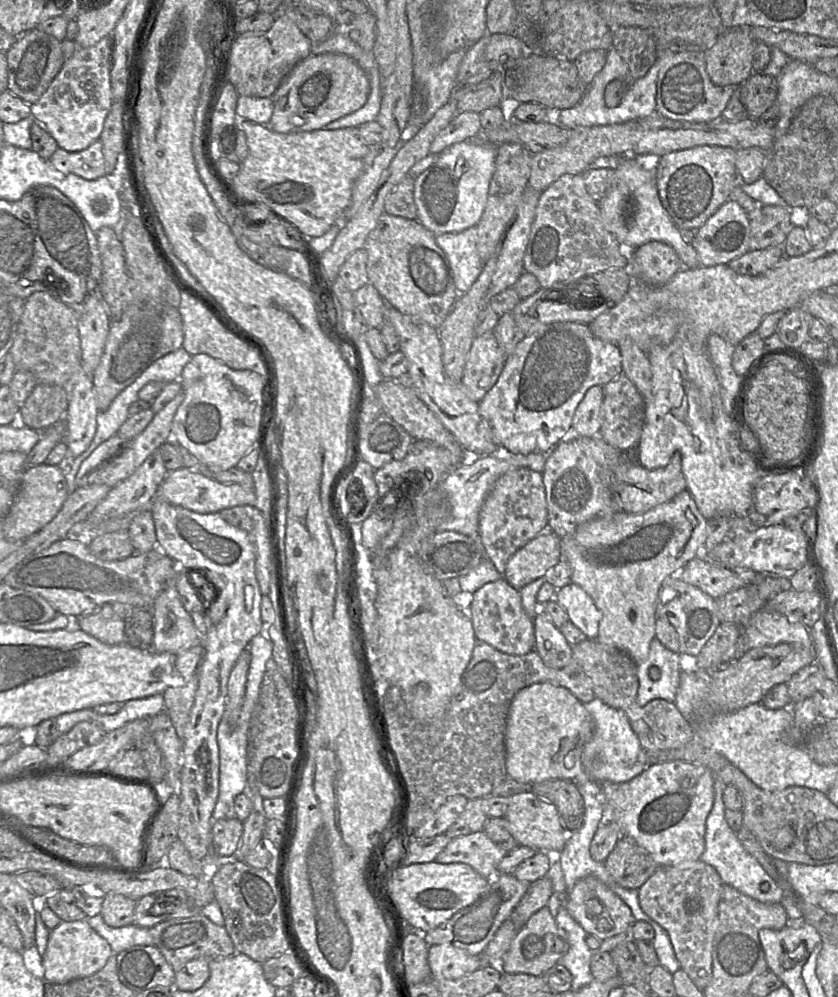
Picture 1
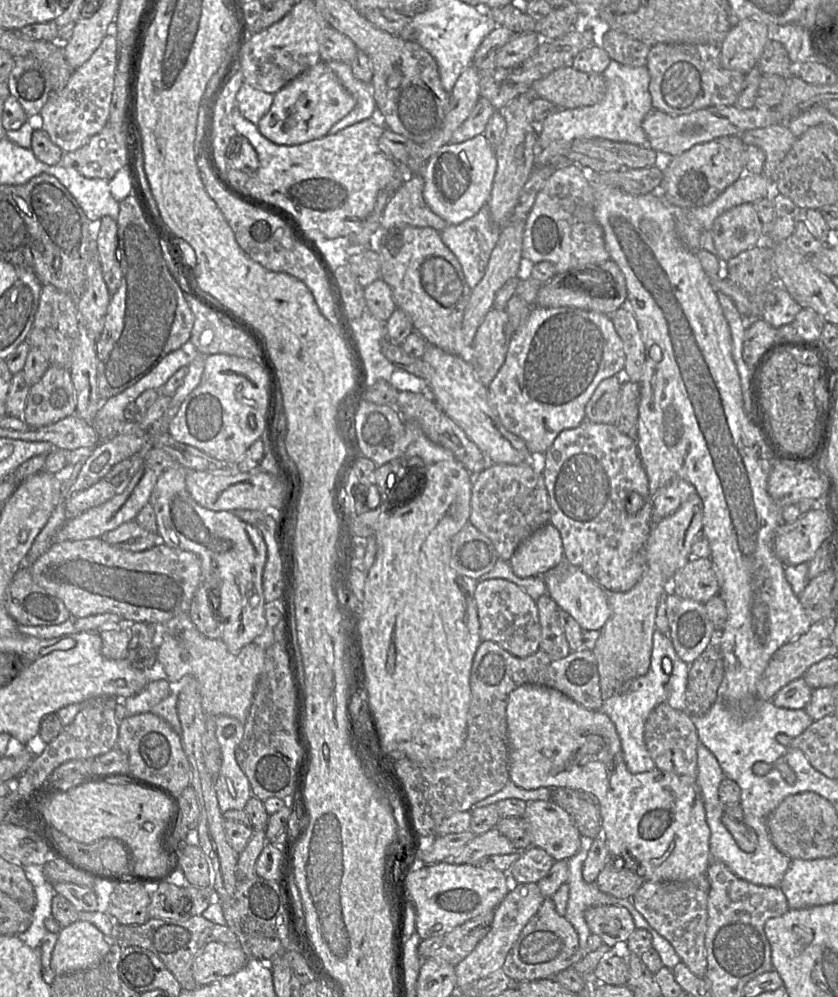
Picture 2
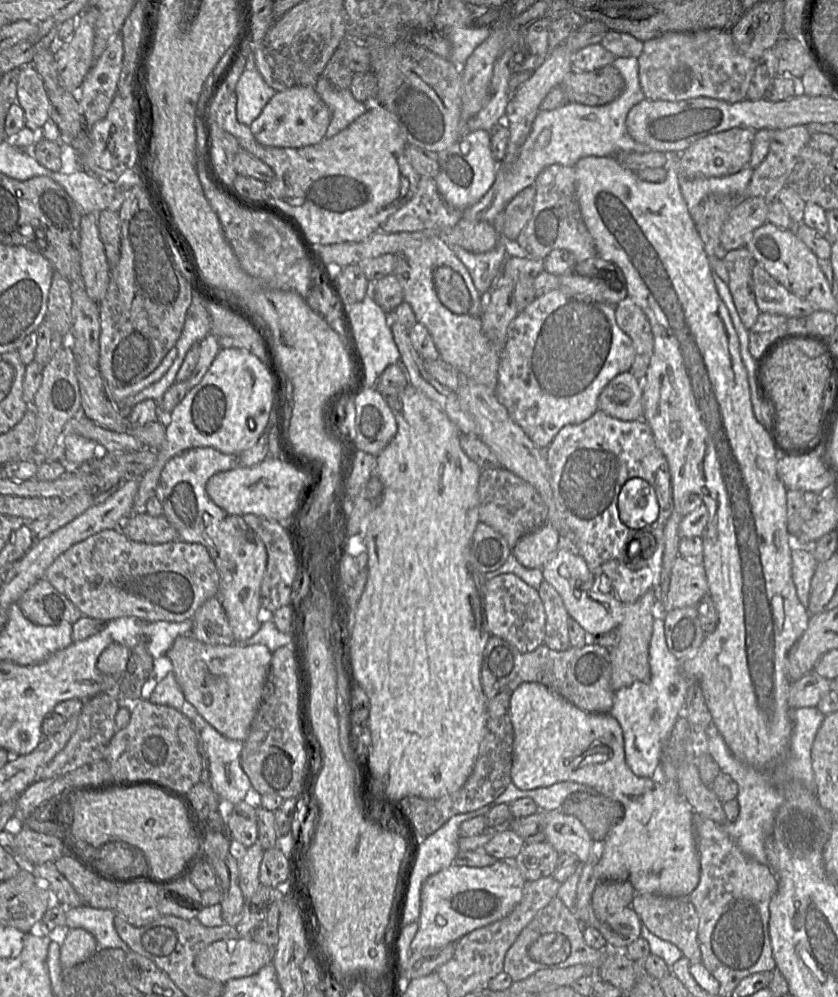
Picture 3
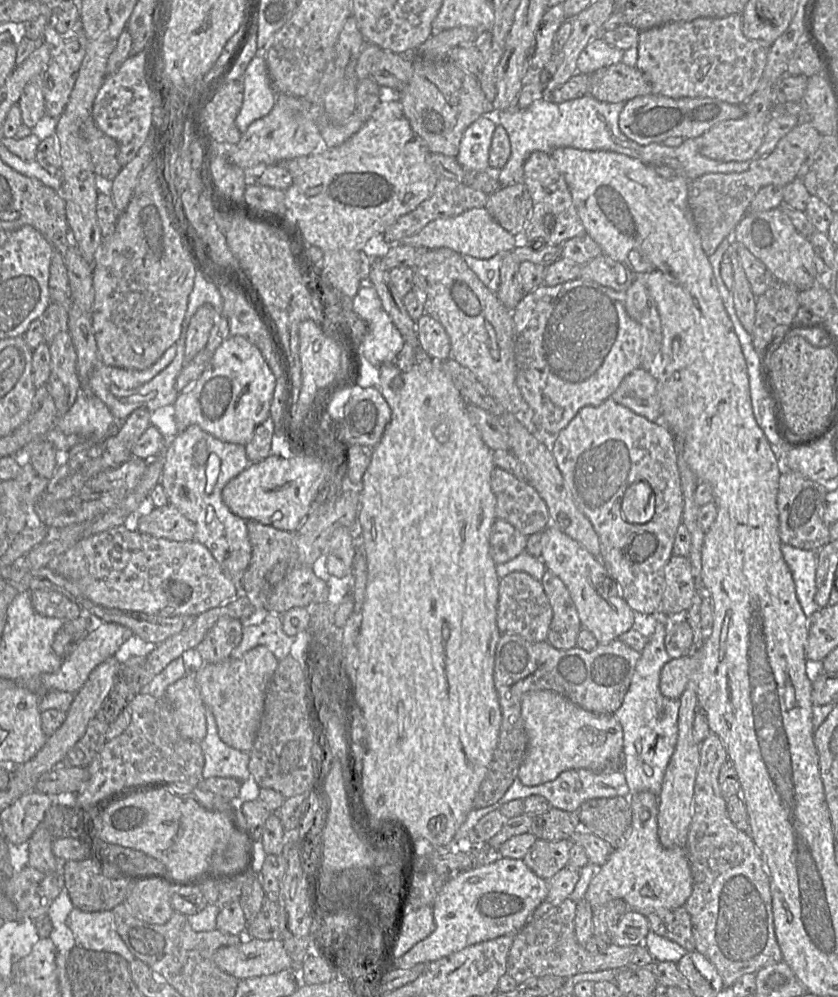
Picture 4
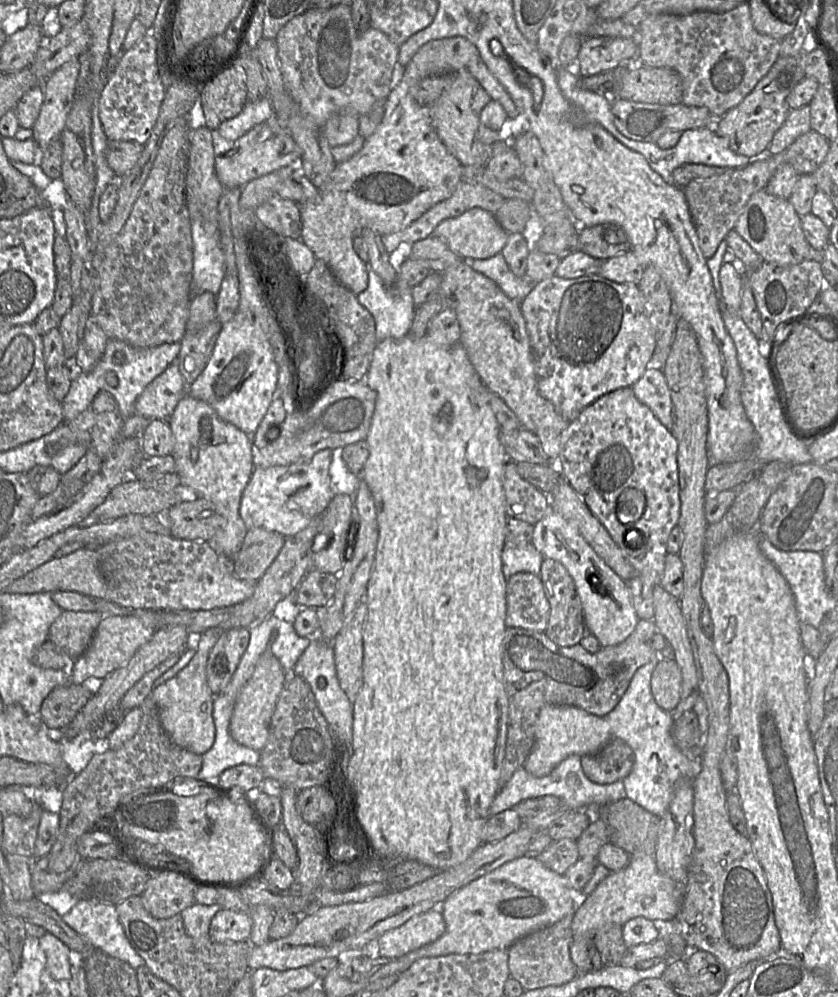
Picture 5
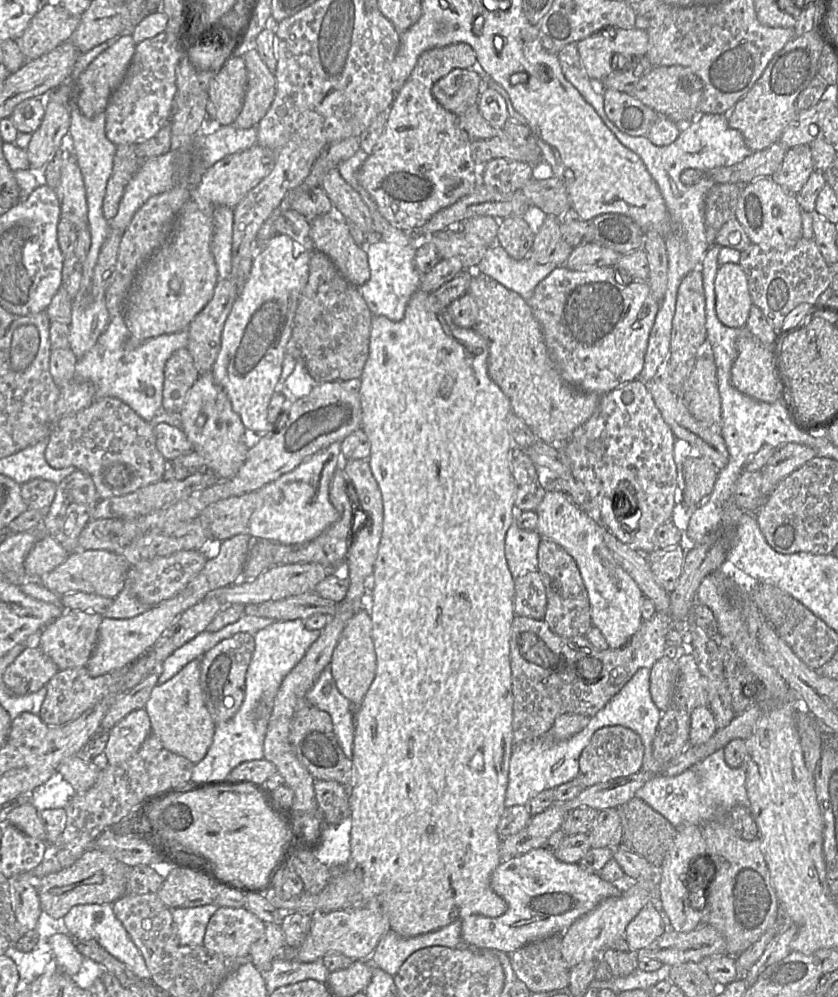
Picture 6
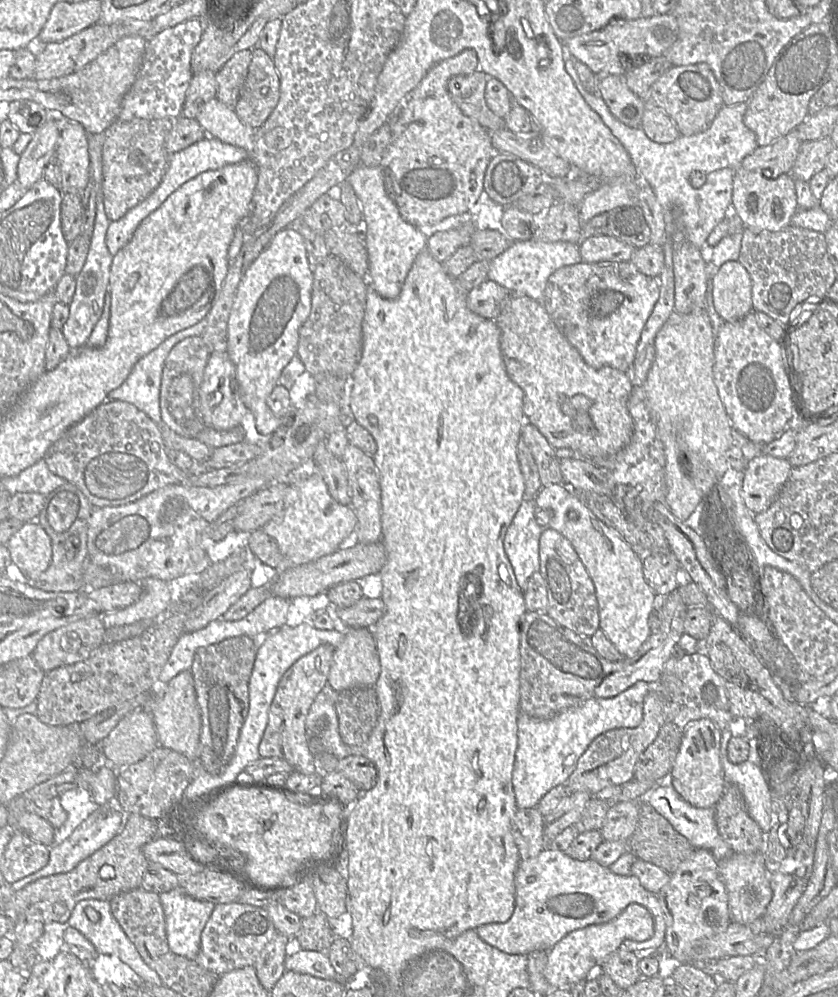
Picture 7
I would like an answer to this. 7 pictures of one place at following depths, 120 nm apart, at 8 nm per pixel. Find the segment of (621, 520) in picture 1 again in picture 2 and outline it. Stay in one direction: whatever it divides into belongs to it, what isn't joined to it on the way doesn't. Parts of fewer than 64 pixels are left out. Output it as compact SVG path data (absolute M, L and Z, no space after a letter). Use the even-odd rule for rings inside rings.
M698 494L691 495L681 507L672 515L653 523L646 542L647 567L639 582L627 592L606 591L610 617L600 629L600 636L593 648L599 675L601 696L608 699L617 693L624 692L632 680L645 675L650 667L653 647L653 634L656 629L656 611L660 597L669 590L675 572L681 568L691 556L691 547L694 540L702 533L703 502Z

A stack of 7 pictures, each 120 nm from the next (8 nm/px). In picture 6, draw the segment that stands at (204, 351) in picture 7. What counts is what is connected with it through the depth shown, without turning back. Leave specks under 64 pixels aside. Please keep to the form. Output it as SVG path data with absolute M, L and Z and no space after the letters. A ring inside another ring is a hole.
M187 347L175 351L164 368L163 409L169 413L180 413L189 390L199 376Z

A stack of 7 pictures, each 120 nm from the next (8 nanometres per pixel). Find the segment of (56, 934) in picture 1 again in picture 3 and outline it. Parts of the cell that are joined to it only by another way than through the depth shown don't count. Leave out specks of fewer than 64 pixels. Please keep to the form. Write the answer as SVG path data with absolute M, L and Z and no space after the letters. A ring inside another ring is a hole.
M70 928L63 944L60 945L62 969L85 961L96 951L97 943L91 933L82 928Z

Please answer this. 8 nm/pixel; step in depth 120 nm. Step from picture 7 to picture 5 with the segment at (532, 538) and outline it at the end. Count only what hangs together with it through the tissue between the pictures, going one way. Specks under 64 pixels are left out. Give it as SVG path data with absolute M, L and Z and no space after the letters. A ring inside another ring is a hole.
M529 542L517 547L504 547L502 570L506 579L518 572L528 572L540 576L543 555Z

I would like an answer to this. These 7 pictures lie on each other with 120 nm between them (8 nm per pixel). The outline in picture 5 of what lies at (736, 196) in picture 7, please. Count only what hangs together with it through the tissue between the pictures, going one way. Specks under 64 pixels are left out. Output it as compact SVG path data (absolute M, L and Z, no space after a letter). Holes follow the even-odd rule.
M765 189L750 197L734 229L765 262L788 266L807 260L809 243L804 236L800 216L788 199L770 195Z

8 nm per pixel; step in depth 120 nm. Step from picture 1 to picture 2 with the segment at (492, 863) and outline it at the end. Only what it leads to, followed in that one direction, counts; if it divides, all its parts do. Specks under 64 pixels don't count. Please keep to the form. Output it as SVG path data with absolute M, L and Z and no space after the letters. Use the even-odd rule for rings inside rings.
M492 828L482 834L476 835L456 855L447 857L444 862L451 864L472 864L489 855L505 855L517 849L502 835L497 828Z

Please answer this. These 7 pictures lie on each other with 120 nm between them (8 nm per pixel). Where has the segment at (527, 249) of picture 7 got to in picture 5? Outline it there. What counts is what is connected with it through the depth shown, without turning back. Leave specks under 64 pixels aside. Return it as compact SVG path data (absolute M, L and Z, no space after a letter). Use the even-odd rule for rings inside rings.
M501 252L486 259L470 259L468 263L475 271L493 280L508 297L516 301L524 299L537 284L526 276L516 276Z

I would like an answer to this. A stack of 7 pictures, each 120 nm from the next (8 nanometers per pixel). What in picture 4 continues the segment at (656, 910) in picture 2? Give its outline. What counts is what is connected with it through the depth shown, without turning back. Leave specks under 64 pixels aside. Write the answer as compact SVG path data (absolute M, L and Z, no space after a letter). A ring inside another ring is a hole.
M684 906L658 910L647 915L647 918L654 933L676 942L688 952L695 950L691 917Z

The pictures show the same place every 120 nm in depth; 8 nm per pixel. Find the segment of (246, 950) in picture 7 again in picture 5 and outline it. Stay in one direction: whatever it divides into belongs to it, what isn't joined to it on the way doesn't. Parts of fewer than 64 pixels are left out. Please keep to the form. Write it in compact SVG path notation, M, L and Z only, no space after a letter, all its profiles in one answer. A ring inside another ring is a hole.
M221 909L210 922L209 938L218 943L249 941L252 919L246 913Z

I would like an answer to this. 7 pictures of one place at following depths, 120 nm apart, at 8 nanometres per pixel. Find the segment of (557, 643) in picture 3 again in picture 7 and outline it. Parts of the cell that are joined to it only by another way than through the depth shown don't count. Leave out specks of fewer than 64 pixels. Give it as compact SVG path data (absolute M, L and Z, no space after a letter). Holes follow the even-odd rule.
M543 528L539 539L539 560L539 571L547 590L547 614L562 626L591 637L600 628L596 591L570 541L552 528Z

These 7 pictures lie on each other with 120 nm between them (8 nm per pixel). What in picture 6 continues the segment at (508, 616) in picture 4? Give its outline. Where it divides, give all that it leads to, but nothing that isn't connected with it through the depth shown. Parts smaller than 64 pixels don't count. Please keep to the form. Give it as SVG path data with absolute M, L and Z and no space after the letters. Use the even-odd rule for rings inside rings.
M530 572L515 580L515 616L543 620L546 608L547 595L539 572Z

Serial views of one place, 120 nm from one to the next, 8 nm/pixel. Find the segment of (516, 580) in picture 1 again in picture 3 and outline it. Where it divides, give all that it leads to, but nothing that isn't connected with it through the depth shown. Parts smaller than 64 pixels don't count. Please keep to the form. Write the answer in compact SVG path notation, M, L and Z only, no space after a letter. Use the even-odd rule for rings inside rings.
M547 522L524 535L514 546L512 554L524 567L542 569L561 546L559 532Z

